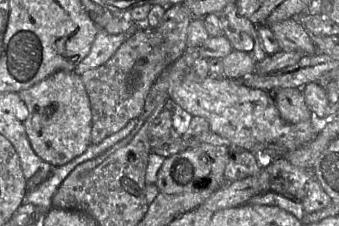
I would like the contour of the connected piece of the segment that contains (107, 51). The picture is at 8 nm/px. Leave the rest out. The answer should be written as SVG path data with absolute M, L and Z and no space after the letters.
M99 29L89 54L73 71L80 76L85 71L106 63L126 38L126 34L110 34L104 29Z

